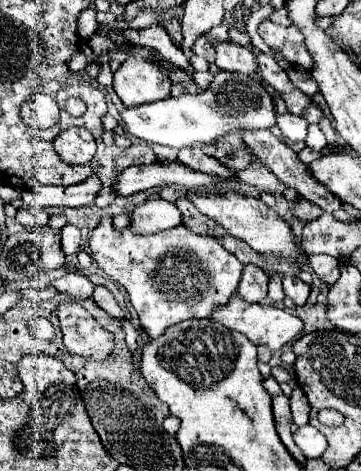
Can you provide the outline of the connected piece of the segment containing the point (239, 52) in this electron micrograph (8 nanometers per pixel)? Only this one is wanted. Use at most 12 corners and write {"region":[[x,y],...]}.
{"region":[[228,42],[214,44],[216,66],[258,76],[252,50]]}

